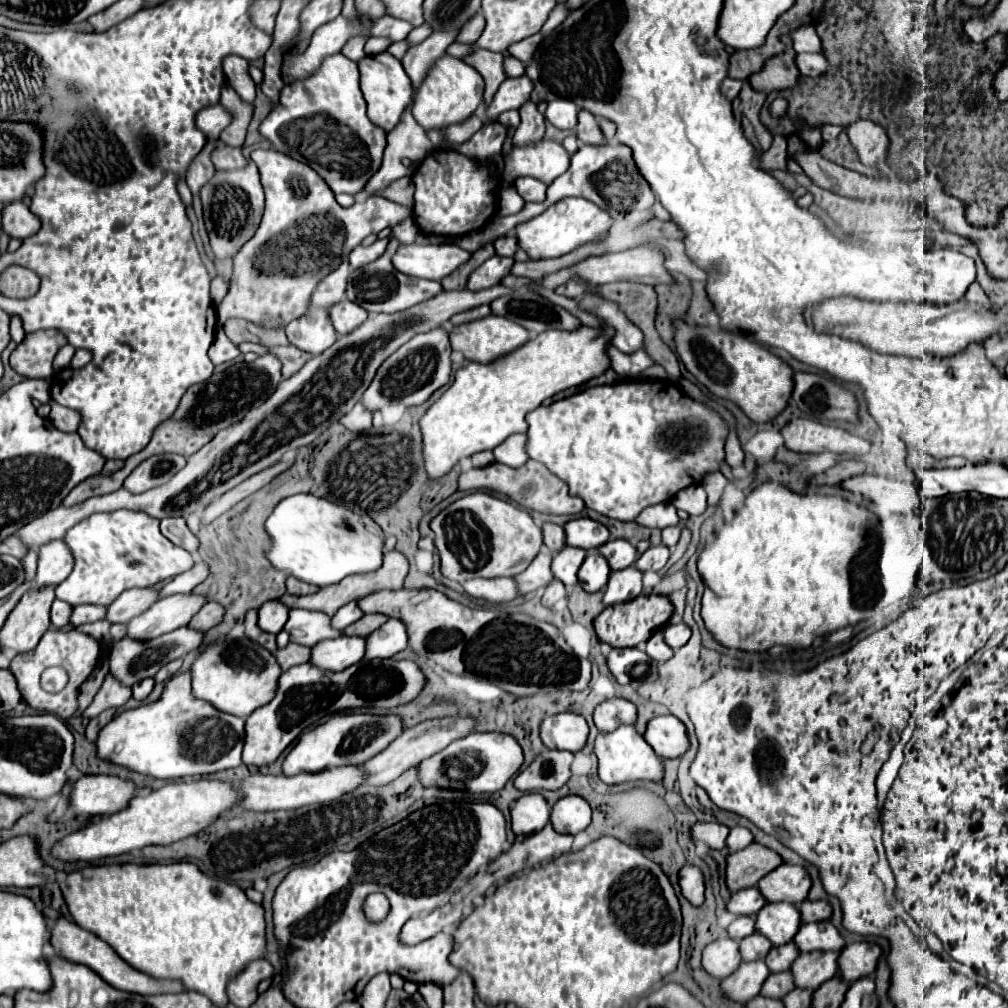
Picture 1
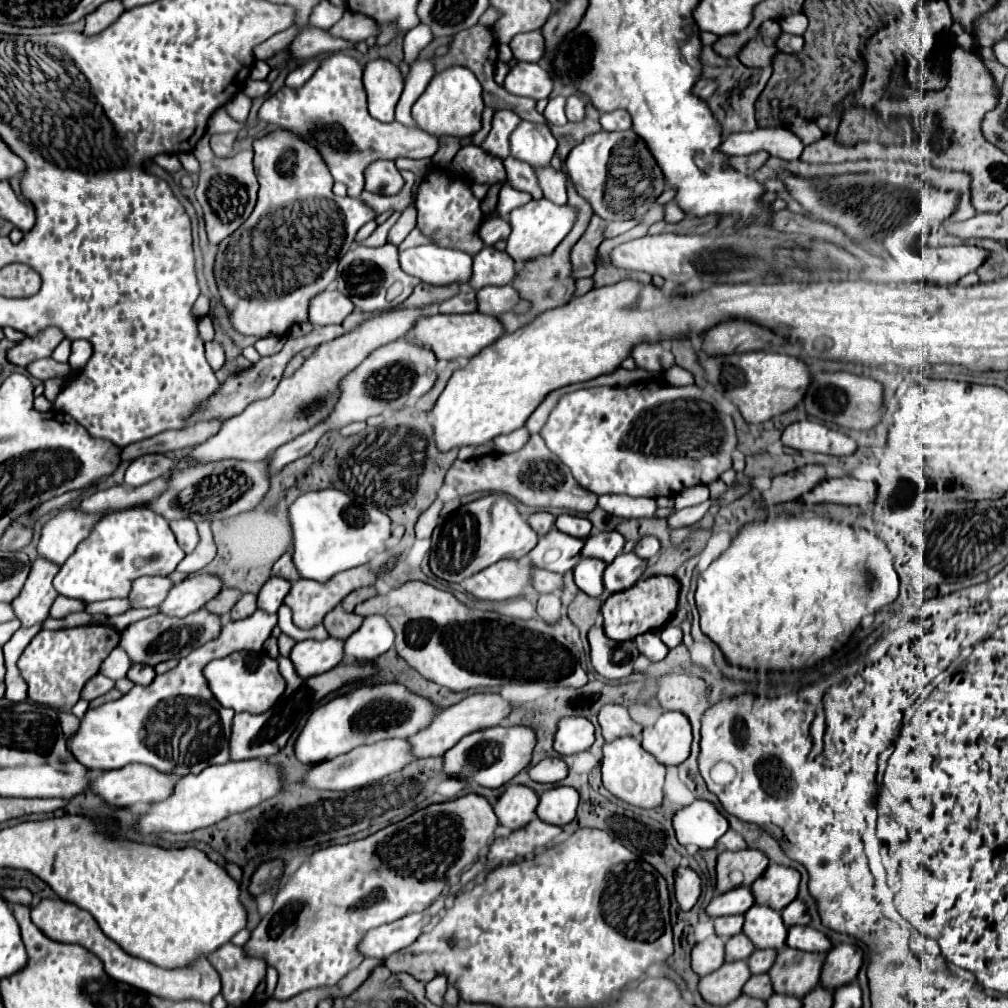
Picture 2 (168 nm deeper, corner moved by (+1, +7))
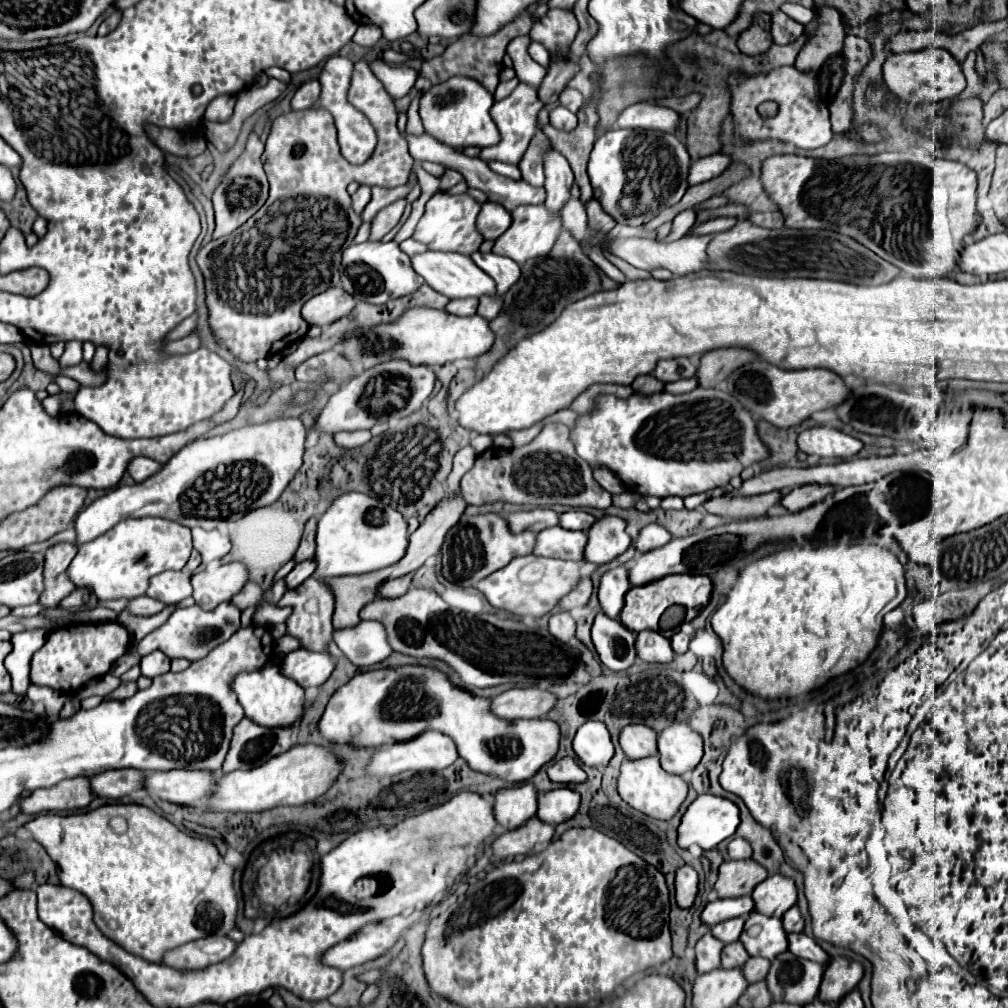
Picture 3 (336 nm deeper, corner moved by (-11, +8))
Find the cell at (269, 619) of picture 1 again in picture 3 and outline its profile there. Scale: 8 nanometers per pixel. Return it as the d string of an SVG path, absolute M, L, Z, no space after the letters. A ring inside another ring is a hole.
M308 560L308 562L300 562L300 564L296 564L296 566L292 568L292 572L290 572L290 574L284 578L286 588L288 588L288 590L292 590L292 588L300 586L300 584L302 584L306 578L310 578L310 576L312 576L314 568L316 568L314 560Z

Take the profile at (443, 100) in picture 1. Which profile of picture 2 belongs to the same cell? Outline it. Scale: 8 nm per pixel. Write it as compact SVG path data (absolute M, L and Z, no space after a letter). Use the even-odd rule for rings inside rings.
M452 67L444 73L438 73L432 77L426 91L418 97L418 101L412 105L412 119L416 125L420 125L422 131L434 135L434 137L470 137L480 131L482 127L482 87L476 75L472 75L470 69L464 67Z

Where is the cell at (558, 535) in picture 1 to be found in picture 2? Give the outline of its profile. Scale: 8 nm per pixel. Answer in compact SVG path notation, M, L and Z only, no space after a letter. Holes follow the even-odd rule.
M538 511L538 513L532 513L528 515L528 523L532 525L532 529L538 533L538 535L544 535L548 533L552 527L554 527L554 521L556 517L548 511Z

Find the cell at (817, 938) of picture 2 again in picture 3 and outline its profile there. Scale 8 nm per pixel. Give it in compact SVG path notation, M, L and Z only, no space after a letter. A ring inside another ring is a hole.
M788 934L788 950L794 952L796 956L800 958L806 958L806 960L814 960L814 962L820 962L820 964L828 964L830 956L826 950L822 950L816 942L816 938L812 936L806 936L806 934Z

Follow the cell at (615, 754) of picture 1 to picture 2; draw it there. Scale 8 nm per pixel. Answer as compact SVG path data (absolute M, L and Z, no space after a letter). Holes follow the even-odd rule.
M622 737L604 745L602 783L616 799L628 805L636 805L640 809L656 809L662 803L664 777L666 777L666 767L660 765L648 751L644 751L638 739Z

